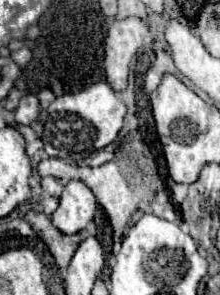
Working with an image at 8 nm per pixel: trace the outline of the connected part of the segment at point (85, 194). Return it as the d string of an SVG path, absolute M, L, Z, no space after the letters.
M69 181L61 193L59 209L51 215L51 221L65 235L75 235L85 229L97 211L97 201L91 189L83 181Z

